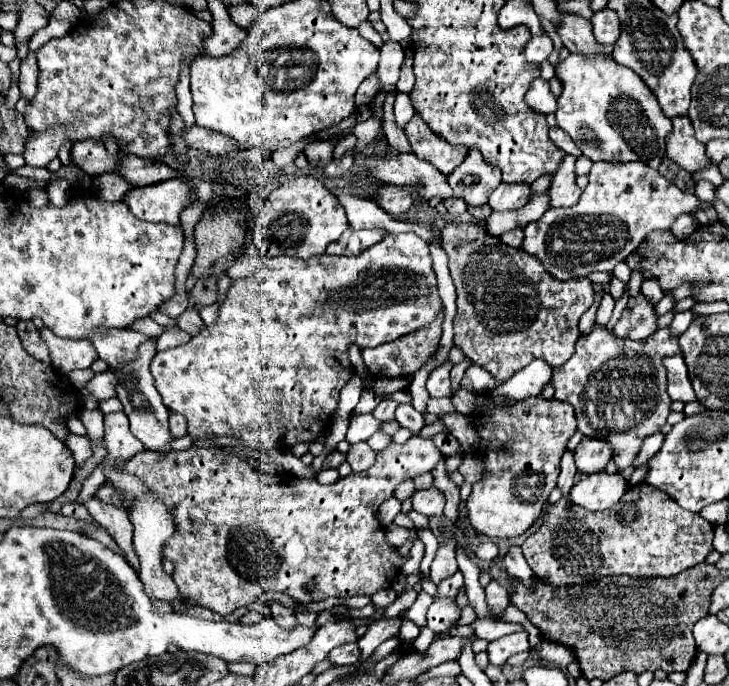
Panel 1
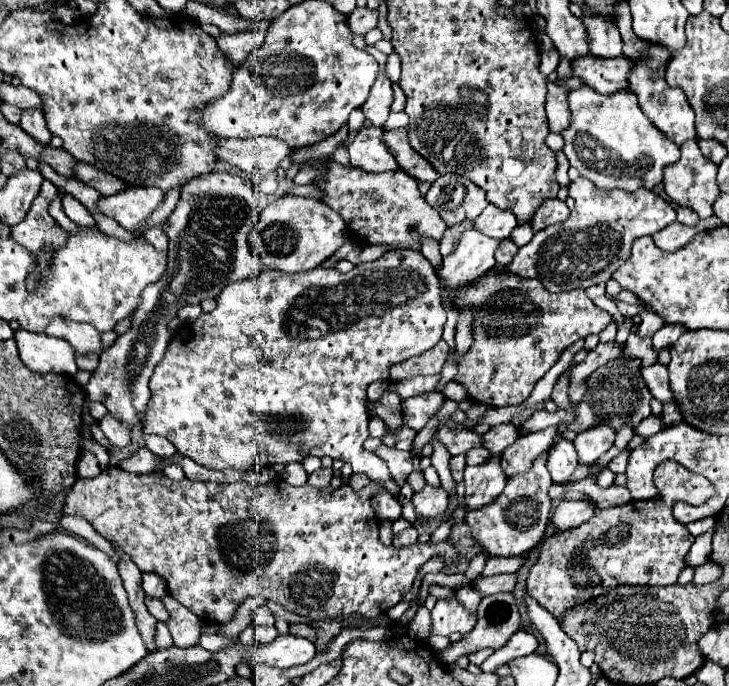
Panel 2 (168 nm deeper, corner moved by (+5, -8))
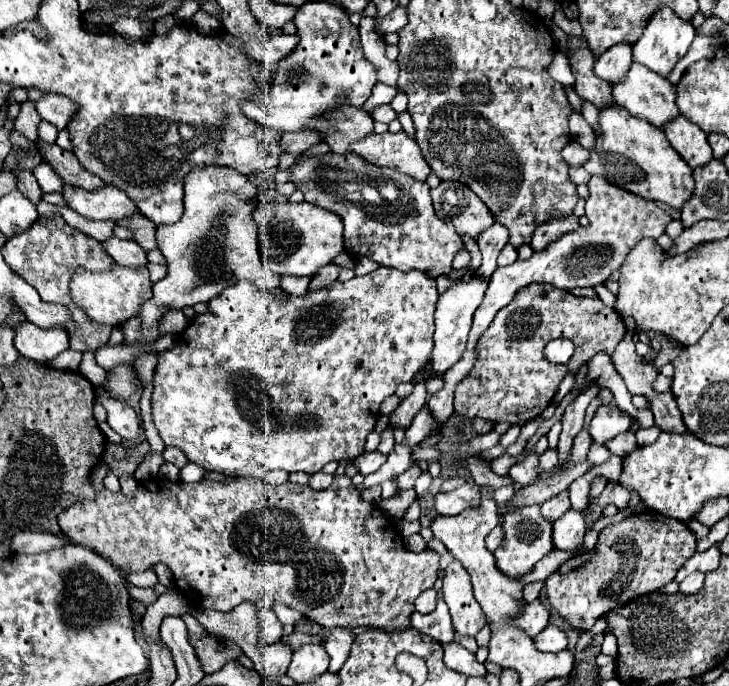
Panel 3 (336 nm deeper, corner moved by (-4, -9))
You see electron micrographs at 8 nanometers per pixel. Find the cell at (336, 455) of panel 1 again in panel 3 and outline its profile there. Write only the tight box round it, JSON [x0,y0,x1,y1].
[308,472,332,490]

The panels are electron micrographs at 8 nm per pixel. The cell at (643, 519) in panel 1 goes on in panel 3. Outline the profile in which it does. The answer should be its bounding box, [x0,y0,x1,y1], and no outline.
[546,510,696,630]

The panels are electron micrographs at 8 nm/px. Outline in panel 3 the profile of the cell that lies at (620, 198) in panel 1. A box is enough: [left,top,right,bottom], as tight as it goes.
[426,176,672,436]

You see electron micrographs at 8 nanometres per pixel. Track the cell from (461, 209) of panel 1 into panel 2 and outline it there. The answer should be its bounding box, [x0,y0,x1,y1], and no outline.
[319,161,445,249]

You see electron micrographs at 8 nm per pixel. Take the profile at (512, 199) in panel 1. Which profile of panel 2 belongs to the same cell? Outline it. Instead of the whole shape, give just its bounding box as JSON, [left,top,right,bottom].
[475,205,517,239]

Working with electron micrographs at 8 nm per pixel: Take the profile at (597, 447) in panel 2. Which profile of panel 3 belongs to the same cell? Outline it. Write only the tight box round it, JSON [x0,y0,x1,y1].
[590,404,632,444]

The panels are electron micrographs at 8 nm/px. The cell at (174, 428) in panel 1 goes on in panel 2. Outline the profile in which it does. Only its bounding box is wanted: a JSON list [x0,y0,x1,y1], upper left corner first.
[143,433,177,459]

